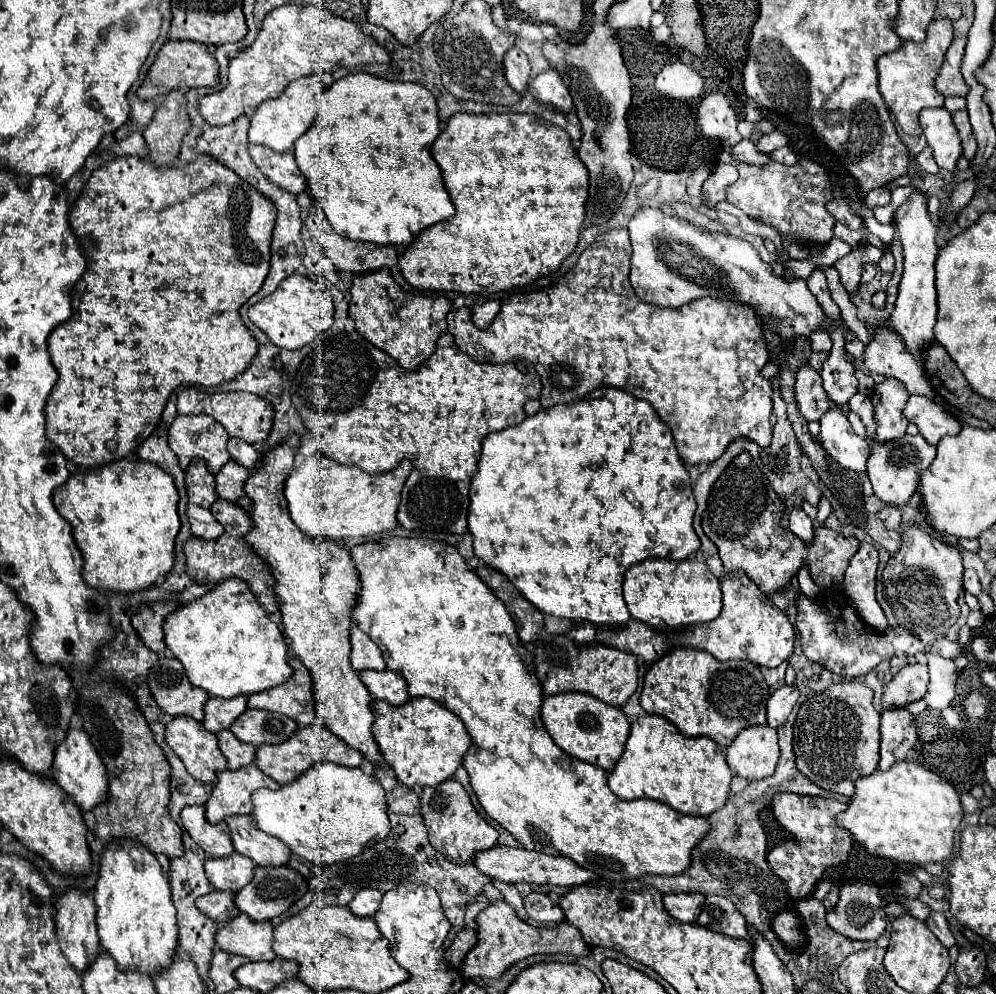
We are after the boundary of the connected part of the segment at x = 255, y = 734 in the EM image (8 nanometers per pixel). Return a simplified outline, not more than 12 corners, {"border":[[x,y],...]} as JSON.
{"border":[[245,710],[229,728],[253,746],[281,744],[297,722],[265,710]]}

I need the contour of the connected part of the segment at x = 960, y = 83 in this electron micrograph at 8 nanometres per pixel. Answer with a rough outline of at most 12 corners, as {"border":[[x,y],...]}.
{"border":[[965,36],[955,38],[935,80],[943,96],[967,96],[959,70]]}

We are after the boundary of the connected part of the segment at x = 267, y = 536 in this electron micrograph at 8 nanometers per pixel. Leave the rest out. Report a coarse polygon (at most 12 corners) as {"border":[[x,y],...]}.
{"border":[[299,438],[245,482],[269,564],[317,716],[369,762],[371,694],[349,662],[349,552],[289,518]]}

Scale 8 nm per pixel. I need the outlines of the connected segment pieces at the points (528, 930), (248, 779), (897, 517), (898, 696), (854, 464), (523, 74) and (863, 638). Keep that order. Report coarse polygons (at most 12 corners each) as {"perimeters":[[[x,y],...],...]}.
{"perimeters":[[[499,900],[477,916],[465,978],[499,978],[533,954],[587,956],[579,930],[533,928]],[[255,764],[217,774],[207,820],[251,814],[257,788],[279,790]],[[888,505],[877,516],[890,523],[890,530],[899,531],[901,512]],[[907,664],[885,684],[883,708],[927,692],[927,666]],[[837,406],[819,422],[825,452],[843,468],[865,474],[871,442],[859,438]],[[517,47],[503,58],[505,80],[523,94],[531,77],[527,55]],[[799,592],[803,654],[839,676],[893,656],[955,660],[957,641],[923,646],[909,630],[877,632],[843,594]]]}

